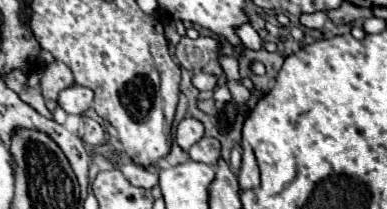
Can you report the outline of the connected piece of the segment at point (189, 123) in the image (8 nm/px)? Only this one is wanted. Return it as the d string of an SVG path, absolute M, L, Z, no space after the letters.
M185 118L179 122L177 132L175 132L175 140L183 152L187 152L201 138L203 138L203 124L199 120Z

